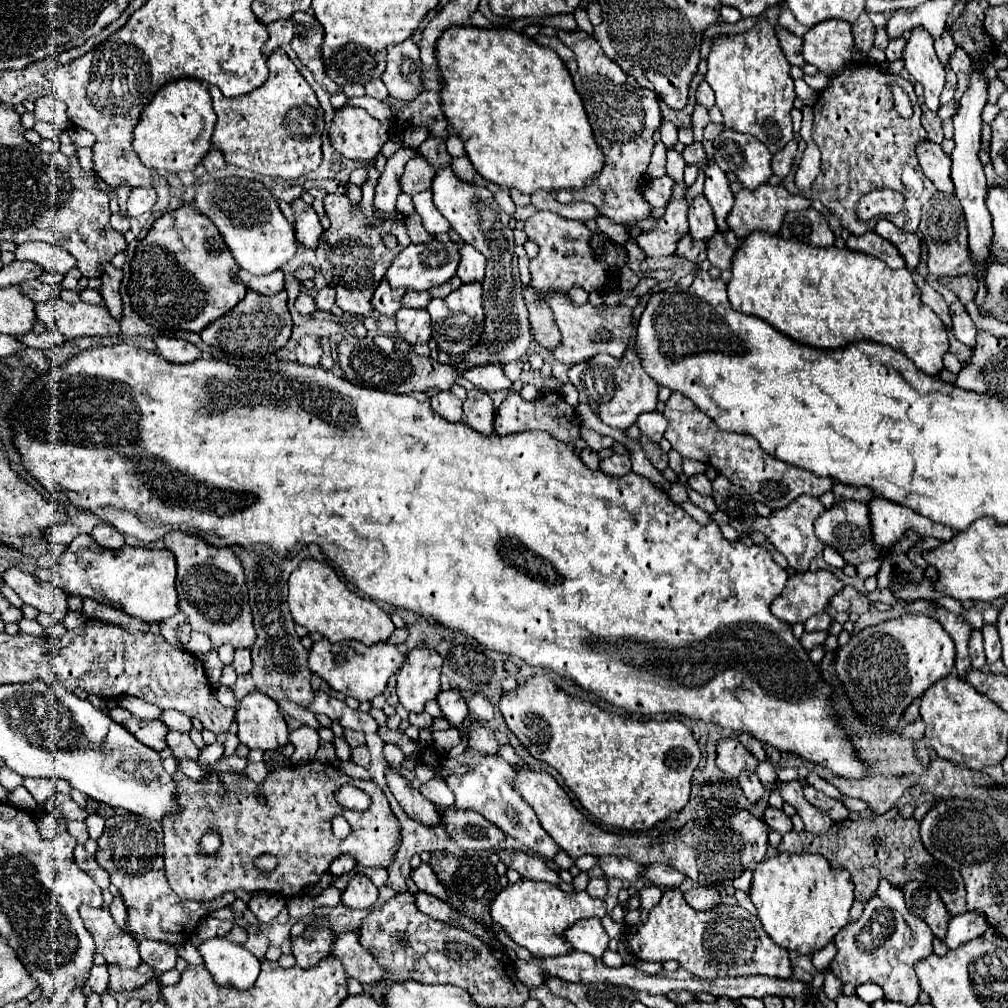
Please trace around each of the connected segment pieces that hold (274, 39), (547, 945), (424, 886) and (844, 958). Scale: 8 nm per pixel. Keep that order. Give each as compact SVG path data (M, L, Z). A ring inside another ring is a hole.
M277 20L277 22L269 24L267 30L269 30L269 40L265 44L265 52L269 52L269 54L275 48L279 48L281 44L291 42L291 38L293 38L293 24L291 24L291 20Z
M519 880L517 884L509 884L499 892L491 904L491 916L493 922L499 924L515 944L527 948L535 958L553 958L573 950L563 936L567 928L581 918L605 916L605 908L605 900L591 898L587 892L563 892L555 884Z
M419 864L417 868L413 868L411 878L421 892L427 892L427 894L433 894L441 900L447 900L447 894L443 892L443 884L437 880L437 876L429 864Z
M881 880L877 894L865 904L865 910L857 922L847 924L837 936L835 946L837 954L829 964L829 970L843 984L865 984L873 982L885 990L885 998L893 1002L901 1002L905 1006L913 1006L921 992L913 964L931 954L933 932L927 922L919 920L909 912L899 912L895 904L903 904L903 894L897 886Z

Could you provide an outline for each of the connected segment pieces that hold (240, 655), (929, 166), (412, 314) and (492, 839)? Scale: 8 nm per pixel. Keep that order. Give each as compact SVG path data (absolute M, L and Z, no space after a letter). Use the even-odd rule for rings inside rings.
M247 648L237 650L233 666L235 666L237 674L249 674L251 672L251 650L247 650Z
M921 140L917 144L917 158L919 164L925 172L925 176L931 178L931 182L937 186L941 192L951 192L953 182L951 182L951 156L943 152L943 148L931 140Z
M401 308L395 314L397 320L397 334L411 346L417 344L427 344L431 338L431 328L429 328L429 316L427 310L409 310Z
M453 806L445 808L443 828L447 830L449 838L463 850L491 850L503 838L501 830L479 816L479 812L457 810Z

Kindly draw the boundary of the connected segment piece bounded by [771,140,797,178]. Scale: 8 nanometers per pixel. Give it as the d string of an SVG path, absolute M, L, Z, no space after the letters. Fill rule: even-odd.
M793 140L793 144L787 144L781 152L777 152L771 160L771 168L773 168L773 174L779 176L779 178L785 178L791 170L791 162L793 162L793 156L797 152L797 142Z

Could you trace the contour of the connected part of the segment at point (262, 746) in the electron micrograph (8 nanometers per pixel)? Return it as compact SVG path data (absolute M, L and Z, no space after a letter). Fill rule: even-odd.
M261 692L247 694L237 708L237 738L249 750L275 750L289 742L287 724L279 706Z

